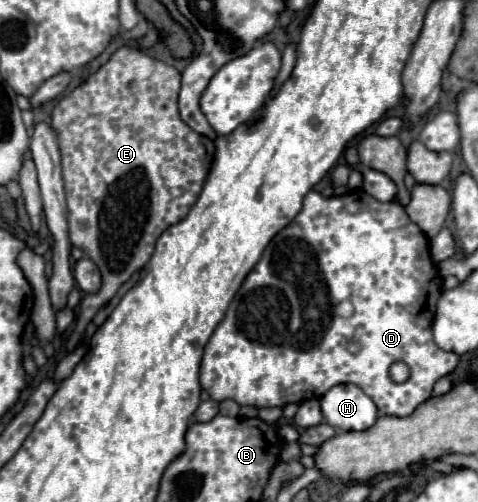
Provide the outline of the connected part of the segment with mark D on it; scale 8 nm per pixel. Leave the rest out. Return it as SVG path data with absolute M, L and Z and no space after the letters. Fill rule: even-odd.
M311 191L303 201L301 213L283 231L279 231L271 239L271 243L263 251L261 261L253 267L253 271L247 275L247 279L243 281L241 289L237 291L235 299L231 301L231 307L227 309L225 319L219 323L219 327L211 335L211 339L209 339L207 347L205 347L203 361L201 361L201 373L199 373L201 387L215 401L233 399L239 405L253 405L253 407L261 409L261 407L285 407L289 403L301 403L301 401L307 401L307 399L321 399L331 387L335 387L339 383L353 383L353 385L359 385L375 401L375 405L377 405L381 415L407 417L421 403L425 403L429 399L429 395L433 391L433 385L441 377L453 373L453 369L459 365L459 355L457 353L443 351L433 341L433 317L435 317L437 299L439 299L439 295L443 291L441 287L443 287L443 279L439 277L439 271L437 271L437 267L435 267L435 263L431 259L427 237L417 227L417 223L413 223L407 217L405 209L399 203L381 203L381 201L373 199L371 195L367 195L365 191L351 191L351 193L341 195L341 197L323 197L323 195L315 193L315 191ZM341 301L351 301L351 305L355 307L355 315L351 315L349 319L339 317L335 313L335 307ZM395 361L403 361L411 369L411 379L407 379L405 383L393 383L391 377L389 377L389 367Z

